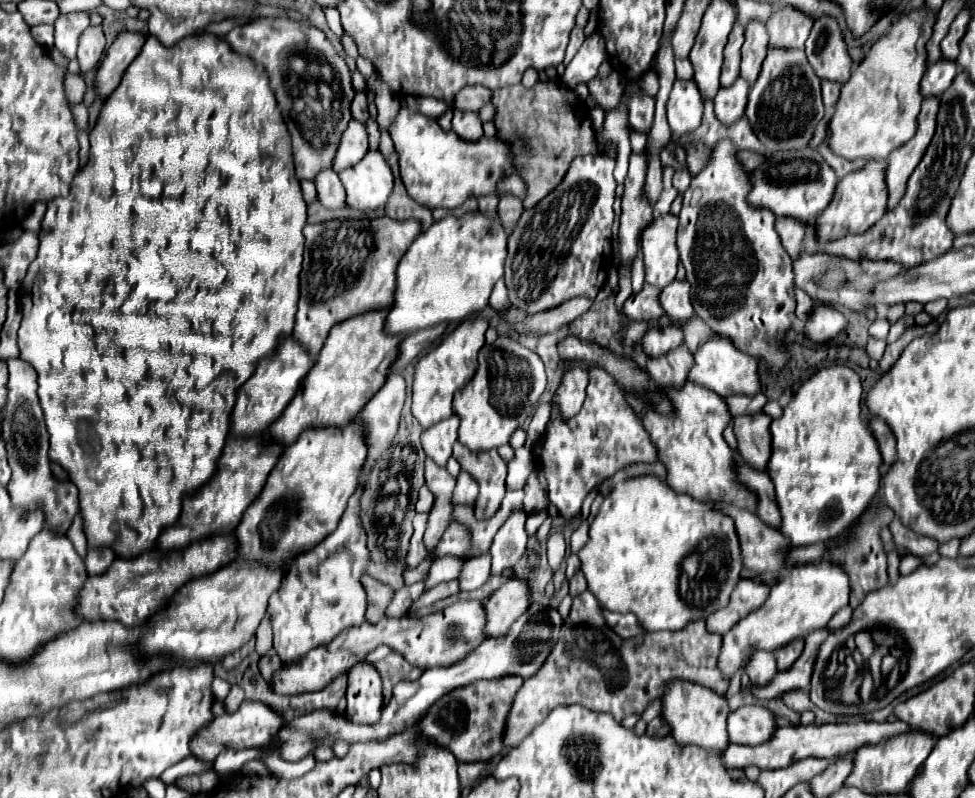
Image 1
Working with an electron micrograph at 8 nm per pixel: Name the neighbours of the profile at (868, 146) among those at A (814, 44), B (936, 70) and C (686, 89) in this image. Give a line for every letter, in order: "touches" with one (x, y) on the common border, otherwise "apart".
A: touches (849, 76)
B: touches (921, 80)
C: apart

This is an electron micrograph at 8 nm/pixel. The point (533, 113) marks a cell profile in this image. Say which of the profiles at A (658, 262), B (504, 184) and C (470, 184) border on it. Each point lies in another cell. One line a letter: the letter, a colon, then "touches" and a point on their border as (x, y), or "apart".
A: apart
B: touches (525, 184)
C: touches (513, 166)

